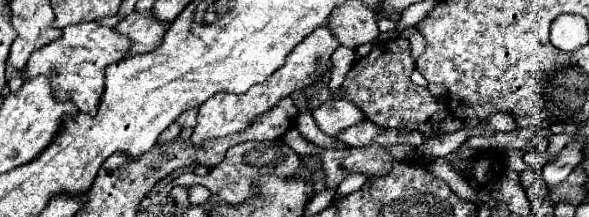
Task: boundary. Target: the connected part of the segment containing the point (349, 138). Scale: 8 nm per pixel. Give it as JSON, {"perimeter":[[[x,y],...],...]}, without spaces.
{"perimeter":[[[364,120],[364,122],[360,122],[360,124],[354,124],[354,126],[350,126],[350,128],[346,128],[346,130],[342,130],[342,132],[338,132],[338,136],[334,136],[336,140],[340,140],[340,142],[344,142],[344,144],[348,144],[348,146],[368,146],[368,144],[372,144],[372,140],[378,136],[378,134],[382,134],[384,130],[380,128],[380,126],[374,126],[374,122],[370,122],[370,120]]]}

